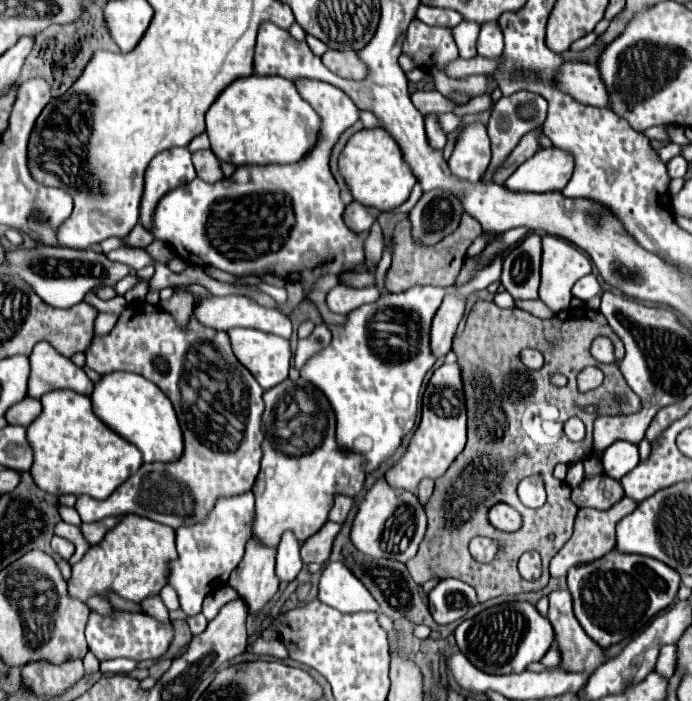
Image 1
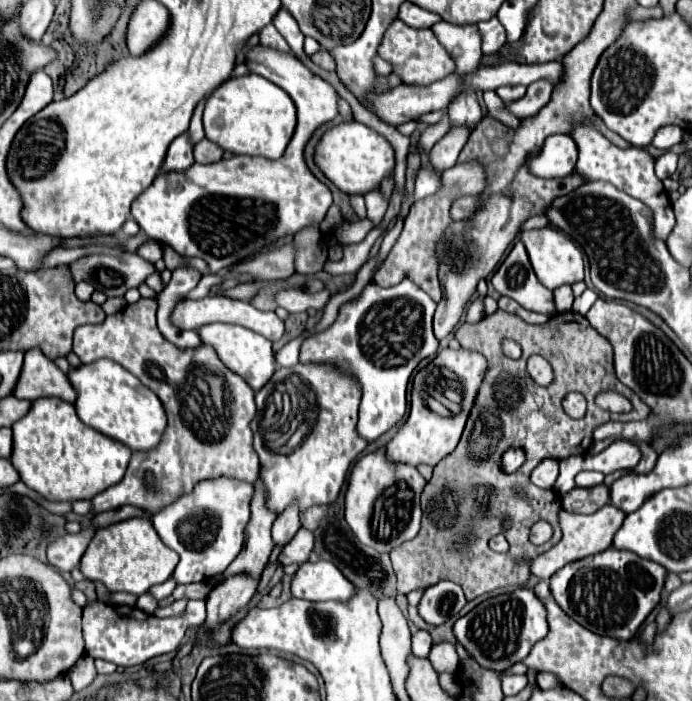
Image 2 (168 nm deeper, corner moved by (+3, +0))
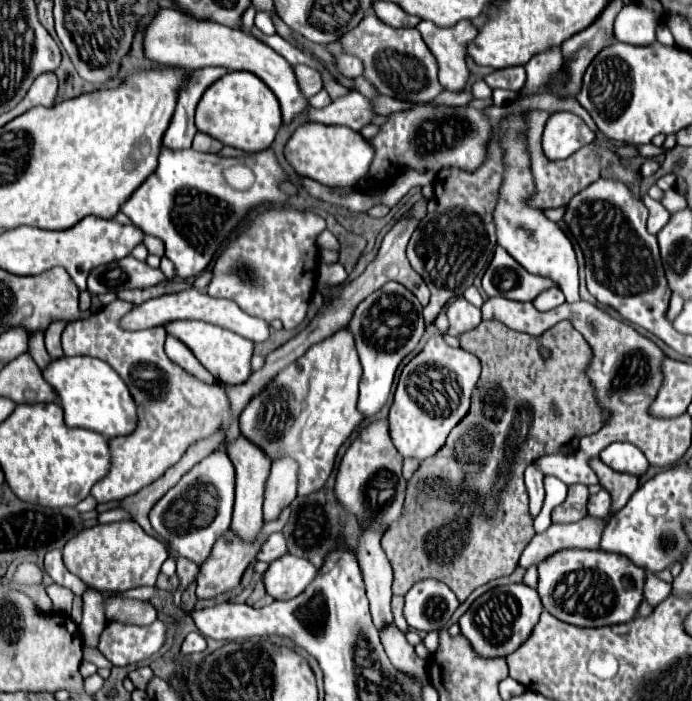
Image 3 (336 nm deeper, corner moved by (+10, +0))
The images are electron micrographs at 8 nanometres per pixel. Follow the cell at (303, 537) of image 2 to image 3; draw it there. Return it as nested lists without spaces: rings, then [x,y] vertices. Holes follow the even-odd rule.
[[[272,533],[270,539],[264,543],[262,551],[258,553],[258,561],[266,561],[266,563],[272,563],[274,559],[280,559],[282,555],[288,553],[288,547],[286,547],[286,539],[282,533]]]

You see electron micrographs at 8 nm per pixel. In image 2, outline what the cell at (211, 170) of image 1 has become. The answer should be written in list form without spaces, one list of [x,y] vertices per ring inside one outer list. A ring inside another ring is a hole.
[[[201,139],[195,145],[195,161],[197,163],[215,163],[223,157],[223,149],[215,143],[211,143],[209,139]]]

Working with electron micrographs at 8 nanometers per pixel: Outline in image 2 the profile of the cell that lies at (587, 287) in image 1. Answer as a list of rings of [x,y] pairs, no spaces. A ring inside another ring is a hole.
[[[561,285],[555,289],[555,309],[557,313],[569,311],[573,305],[573,291],[569,285]]]

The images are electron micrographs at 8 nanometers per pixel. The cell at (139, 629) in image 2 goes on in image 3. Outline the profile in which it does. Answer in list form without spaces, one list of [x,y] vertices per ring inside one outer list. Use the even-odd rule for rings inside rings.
[[[158,615],[152,625],[126,625],[108,621],[100,633],[98,649],[116,667],[134,665],[160,651],[166,641],[166,631],[168,621],[164,615]]]

